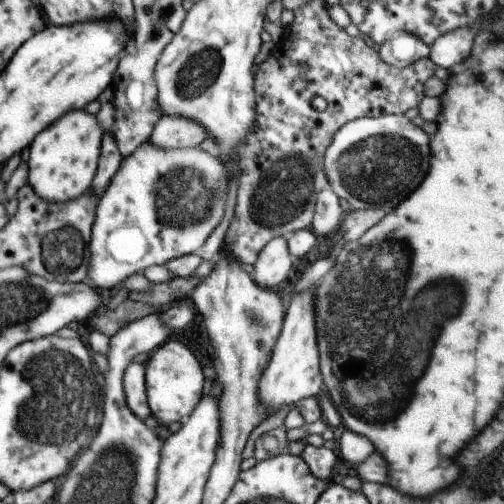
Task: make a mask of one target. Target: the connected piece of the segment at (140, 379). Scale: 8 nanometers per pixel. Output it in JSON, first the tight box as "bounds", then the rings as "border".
{"bounds":[125,363,153,422],"border":[[[143,363],[130,364],[126,370],[125,385],[128,406],[145,422],[153,415],[147,400],[145,365]]]}

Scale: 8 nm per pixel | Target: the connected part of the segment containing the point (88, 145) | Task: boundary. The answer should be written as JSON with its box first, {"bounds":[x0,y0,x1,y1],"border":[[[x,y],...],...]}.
{"bounds":[28,110,102,202],"border":[[[74,110],[56,122],[56,126],[48,126],[36,142],[30,146],[30,172],[28,172],[28,185],[33,186],[40,198],[50,202],[75,201],[82,198],[82,194],[91,188],[96,177],[96,164],[100,156],[100,142],[102,142],[102,128],[98,120],[84,112]]]}

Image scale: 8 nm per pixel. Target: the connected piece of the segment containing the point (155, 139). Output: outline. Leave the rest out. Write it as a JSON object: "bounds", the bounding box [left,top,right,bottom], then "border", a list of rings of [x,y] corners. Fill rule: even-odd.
{"bounds":[149,116,208,150],"border":[[[163,116],[154,125],[149,142],[164,150],[198,147],[208,136],[208,132],[194,120],[184,116]]]}

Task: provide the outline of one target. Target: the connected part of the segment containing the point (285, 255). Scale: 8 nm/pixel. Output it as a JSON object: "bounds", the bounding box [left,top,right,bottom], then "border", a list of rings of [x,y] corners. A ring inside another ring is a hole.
{"bounds":[251,238,294,290],"border":[[[275,238],[259,254],[251,277],[258,286],[268,286],[274,290],[280,282],[287,280],[288,272],[294,266],[290,255],[287,238]]]}

